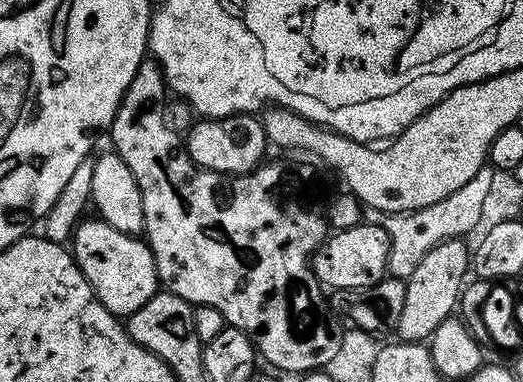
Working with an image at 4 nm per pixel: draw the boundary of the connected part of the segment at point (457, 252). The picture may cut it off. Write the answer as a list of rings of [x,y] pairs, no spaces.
[[[461,238],[439,242],[435,250],[427,250],[427,254],[423,254],[423,262],[415,266],[415,274],[411,274],[405,281],[403,311],[396,331],[402,341],[428,341],[433,332],[439,330],[439,322],[458,311],[457,299],[461,296],[465,275],[468,277],[471,272],[471,248],[465,243]]]

